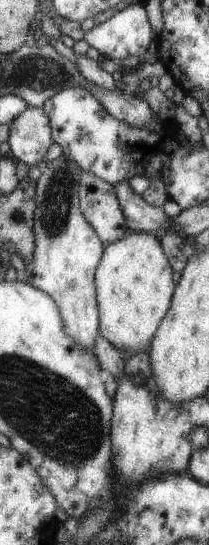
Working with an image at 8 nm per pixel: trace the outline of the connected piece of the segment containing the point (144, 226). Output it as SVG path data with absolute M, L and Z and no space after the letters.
M128 181L116 183L113 187L130 232L169 232L169 218L161 207L150 206L141 195L132 192Z

